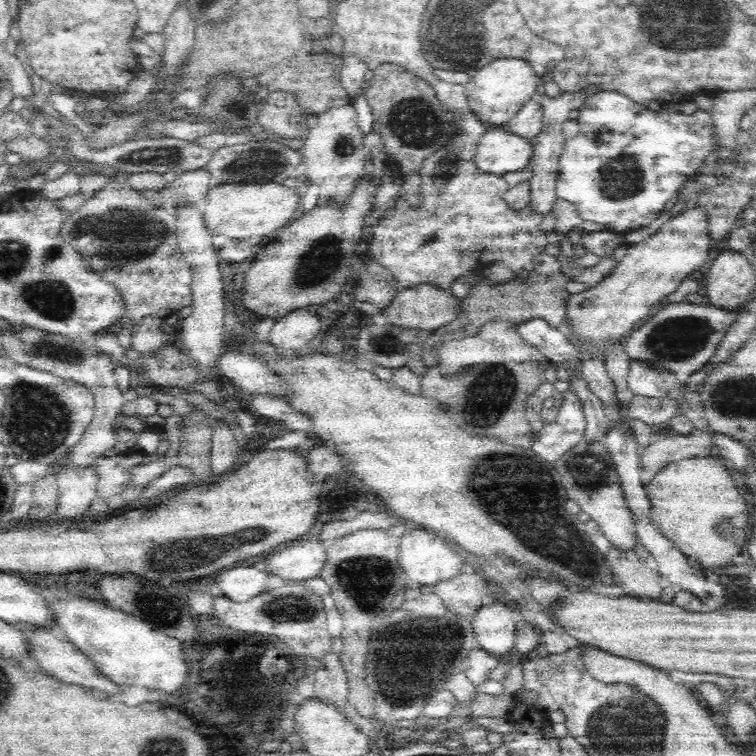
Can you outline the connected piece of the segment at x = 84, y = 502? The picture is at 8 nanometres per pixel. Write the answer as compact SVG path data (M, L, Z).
M95 462L92 466L84 466L84 468L73 468L69 464L60 466L56 472L54 472L57 482L57 505L54 514L50 520L52 523L57 521L72 521L81 520L88 514L88 508L95 500L95 488L97 485L98 475L95 469Z

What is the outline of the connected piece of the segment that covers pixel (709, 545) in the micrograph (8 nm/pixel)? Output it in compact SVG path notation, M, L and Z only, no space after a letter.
M706 454L667 464L646 484L645 491L649 498L652 524L655 524L662 534L676 545L677 549L680 549L686 556L697 560L705 571L710 572L715 568L723 567L730 563L732 556L736 556L736 554L746 554L744 552L748 544L746 528L750 525L746 502L738 493L732 475L729 474L725 464L720 462L719 457Z

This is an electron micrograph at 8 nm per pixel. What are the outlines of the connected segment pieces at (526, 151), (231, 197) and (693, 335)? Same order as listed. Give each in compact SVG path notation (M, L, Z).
M504 127L489 128L477 146L475 163L479 171L503 177L506 172L518 172L529 166L533 146L527 139L508 133Z
M276 182L268 184L224 184L209 190L201 210L210 234L230 236L234 240L246 240L252 236L266 236L280 230L292 220L298 206L298 192Z
M669 302L629 334L624 340L624 350L630 360L644 361L676 373L679 380L685 382L690 375L708 364L718 344L736 322L740 310L742 306L728 310L709 303Z

